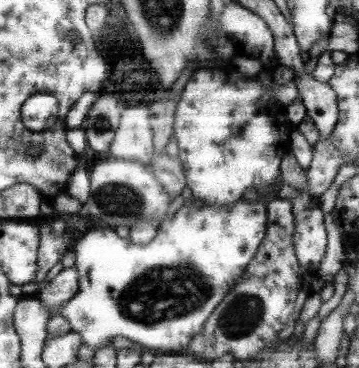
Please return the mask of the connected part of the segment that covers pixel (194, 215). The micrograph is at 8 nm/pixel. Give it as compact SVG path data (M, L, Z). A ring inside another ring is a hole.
M240 199L234 204L228 205L226 208L216 205L208 205L192 210L192 208L179 208L172 219L163 219L159 222L159 227L156 236L146 244L134 244L128 238L121 238L116 233L115 229L96 228L84 229L84 233L74 243L73 251L75 252L76 261L75 267L79 272L79 291L68 300L68 302L59 306L59 314L69 320L71 330L80 334L83 344L91 346L94 350L102 349L106 345L113 342L115 336L124 336L136 344L140 344L143 348L152 350L172 350L172 352L180 352L186 350L186 346L190 345L192 339L203 331L208 317L214 312L215 308L227 297L227 294L242 280L247 266L251 264L250 260L254 260L254 254L258 254L260 245L263 244L264 238L267 237L267 222L268 222L268 202L263 201L247 201Z

